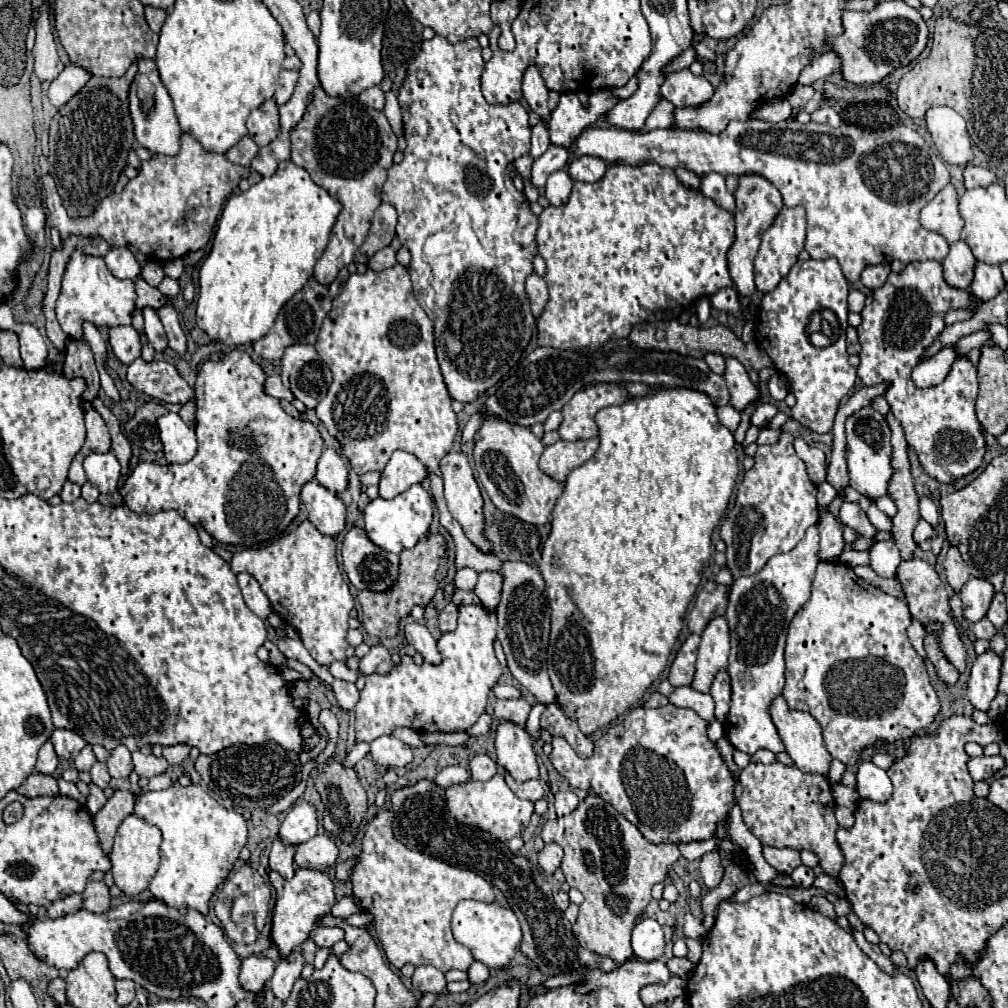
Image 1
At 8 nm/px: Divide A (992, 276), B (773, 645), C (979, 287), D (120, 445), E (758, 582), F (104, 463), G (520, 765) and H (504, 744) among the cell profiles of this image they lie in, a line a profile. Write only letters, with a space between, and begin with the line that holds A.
A C
B E
D
F
G H

